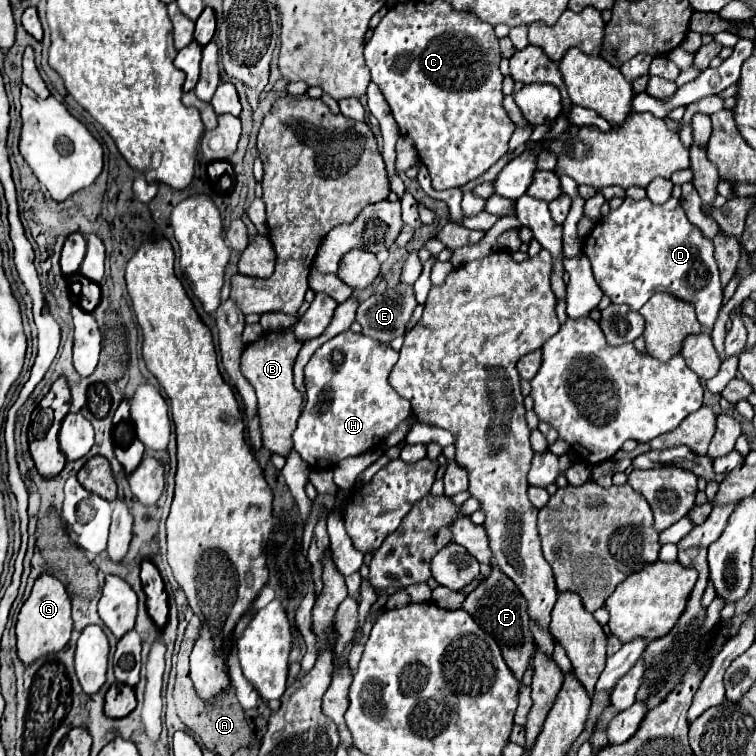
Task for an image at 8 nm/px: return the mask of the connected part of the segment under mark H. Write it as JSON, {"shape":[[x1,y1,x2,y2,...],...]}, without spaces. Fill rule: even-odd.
{"shape":[[341,332,335,338,327,340,305,366,305,388,307,404,299,418,299,424,293,432,293,448,301,458,313,468,333,468,347,456,359,456,381,444,401,422,411,416,411,404,401,398,389,384,389,372,395,366,399,354,373,338,367,338,359,332]]}

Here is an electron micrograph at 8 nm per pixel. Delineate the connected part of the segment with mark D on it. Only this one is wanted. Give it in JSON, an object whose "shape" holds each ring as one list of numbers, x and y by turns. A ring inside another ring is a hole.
{"shape":[[625,198,617,210,611,210,609,216,601,218,583,244,585,256,591,260,593,276,601,290,611,298,613,304,629,304,633,310,639,310,653,292,669,292,681,300,687,300,695,306,697,320,703,328,711,330,719,310,723,306,723,288,719,278,719,268,713,258,713,240,703,236,703,232,691,224,685,216,679,200,669,198,663,206,655,206,649,198,631,200]]}

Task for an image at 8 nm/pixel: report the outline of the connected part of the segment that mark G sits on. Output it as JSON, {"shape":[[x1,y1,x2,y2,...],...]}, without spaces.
{"shape":[[49,574,39,576,33,584,33,590,31,590,27,602,23,604,23,608,19,612,19,620,17,620,17,628,15,628,17,656,23,662,23,666,33,664,41,656,63,650,71,638,71,628,73,628,71,600,65,592,65,586]]}

